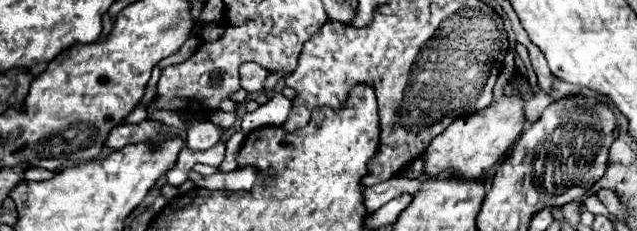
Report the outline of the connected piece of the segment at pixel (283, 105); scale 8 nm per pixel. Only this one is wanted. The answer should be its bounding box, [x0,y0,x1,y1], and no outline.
[242,93,292,133]

